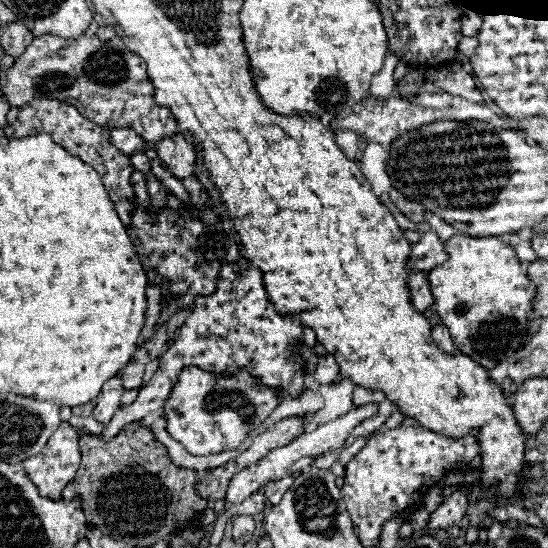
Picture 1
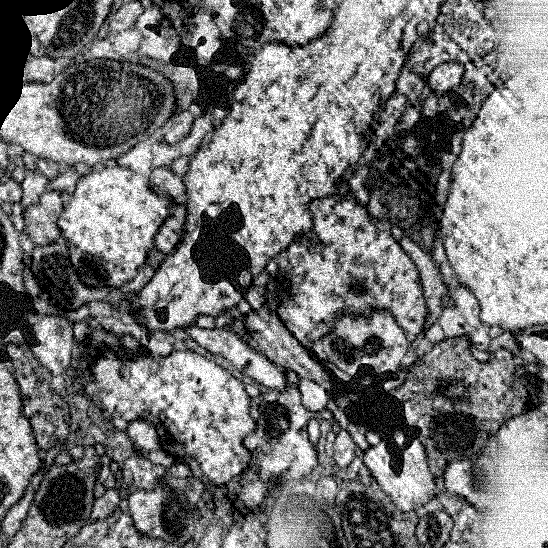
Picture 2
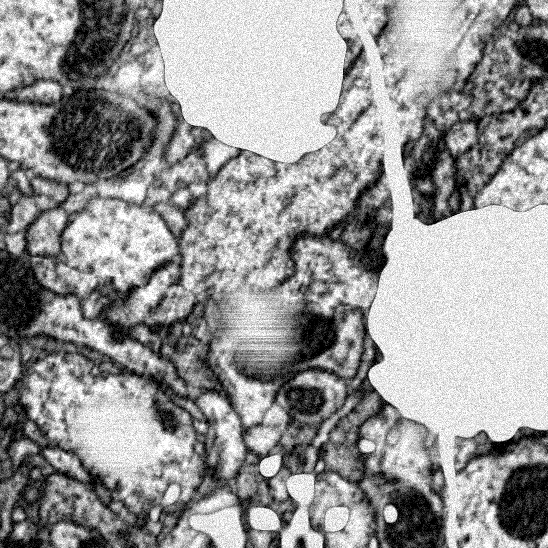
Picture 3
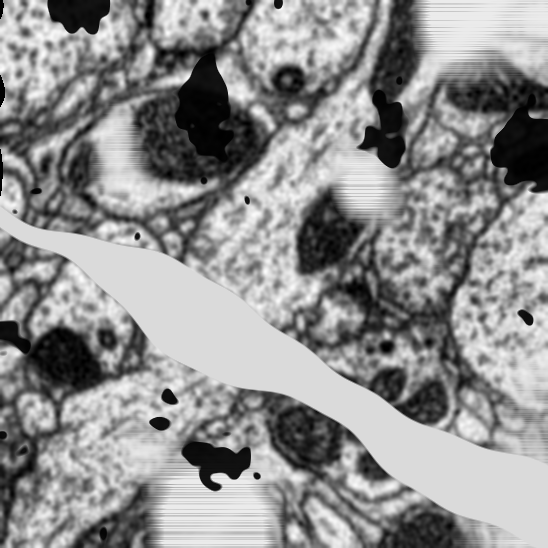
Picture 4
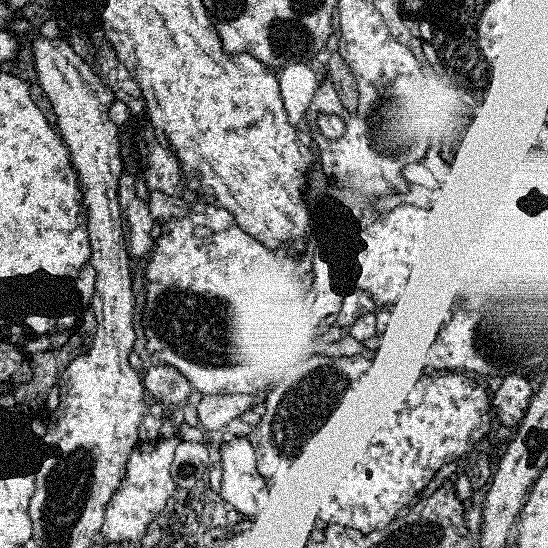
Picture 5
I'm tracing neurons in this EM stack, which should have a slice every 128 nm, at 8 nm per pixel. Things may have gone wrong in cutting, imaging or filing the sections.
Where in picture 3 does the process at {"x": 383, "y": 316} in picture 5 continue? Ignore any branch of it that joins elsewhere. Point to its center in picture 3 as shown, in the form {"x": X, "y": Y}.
{"x": 92, "y": 308}

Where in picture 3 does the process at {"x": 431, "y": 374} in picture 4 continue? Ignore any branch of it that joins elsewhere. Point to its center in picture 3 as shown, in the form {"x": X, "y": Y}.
{"x": 311, "y": 396}

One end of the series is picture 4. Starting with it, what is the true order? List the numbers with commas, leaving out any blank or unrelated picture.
4, 1, 2, 3, 5

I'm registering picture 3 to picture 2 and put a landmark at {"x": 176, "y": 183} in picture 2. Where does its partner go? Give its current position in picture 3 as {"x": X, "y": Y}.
{"x": 168, "y": 216}

